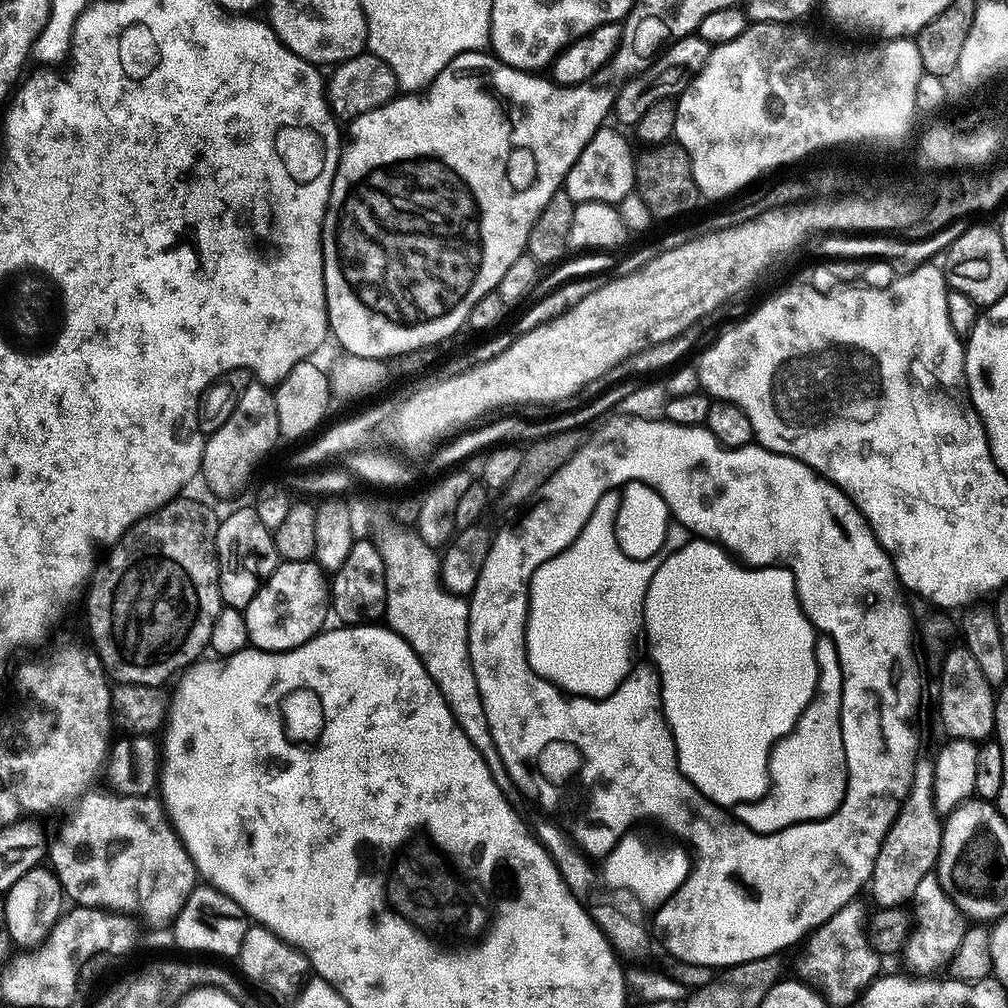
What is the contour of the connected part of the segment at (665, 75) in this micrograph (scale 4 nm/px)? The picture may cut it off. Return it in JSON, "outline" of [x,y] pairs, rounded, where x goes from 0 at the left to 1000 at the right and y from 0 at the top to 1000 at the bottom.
{"outline":[[[693,34],[678,36],[677,39],[664,44],[651,57],[651,63],[647,66],[620,78],[616,82],[619,84],[614,84],[609,104],[609,115],[623,125],[630,125],[637,117],[637,113],[641,113],[641,109],[645,109],[650,103],[658,103],[674,96],[675,92],[690,78],[691,73],[702,64],[706,50],[707,45],[700,43]]]}

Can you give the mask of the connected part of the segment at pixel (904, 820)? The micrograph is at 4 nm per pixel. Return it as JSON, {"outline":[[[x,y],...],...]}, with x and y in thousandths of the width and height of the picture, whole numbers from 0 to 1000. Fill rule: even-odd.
{"outline":[[[910,753],[901,791],[893,801],[883,823],[877,828],[877,834],[873,836],[863,874],[863,882],[865,881],[865,887],[873,901],[892,901],[900,898],[908,890],[911,875],[926,868],[933,852],[937,819],[934,807],[929,802],[926,759],[924,753]]]}

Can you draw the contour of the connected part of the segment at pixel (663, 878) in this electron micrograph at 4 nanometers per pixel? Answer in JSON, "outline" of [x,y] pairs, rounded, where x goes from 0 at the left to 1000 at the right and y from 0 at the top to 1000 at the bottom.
{"outline":[[[630,825],[619,828],[598,850],[595,866],[598,878],[625,885],[630,893],[644,903],[664,892],[679,877],[687,862],[687,849],[675,839],[647,839]]]}

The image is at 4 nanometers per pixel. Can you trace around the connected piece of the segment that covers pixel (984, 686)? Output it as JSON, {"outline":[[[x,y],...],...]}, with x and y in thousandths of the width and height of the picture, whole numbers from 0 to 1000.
{"outline":[[[959,641],[940,644],[931,669],[933,675],[933,710],[941,731],[975,736],[985,729],[988,720],[988,689],[986,681],[978,677],[978,669],[970,661]]]}

